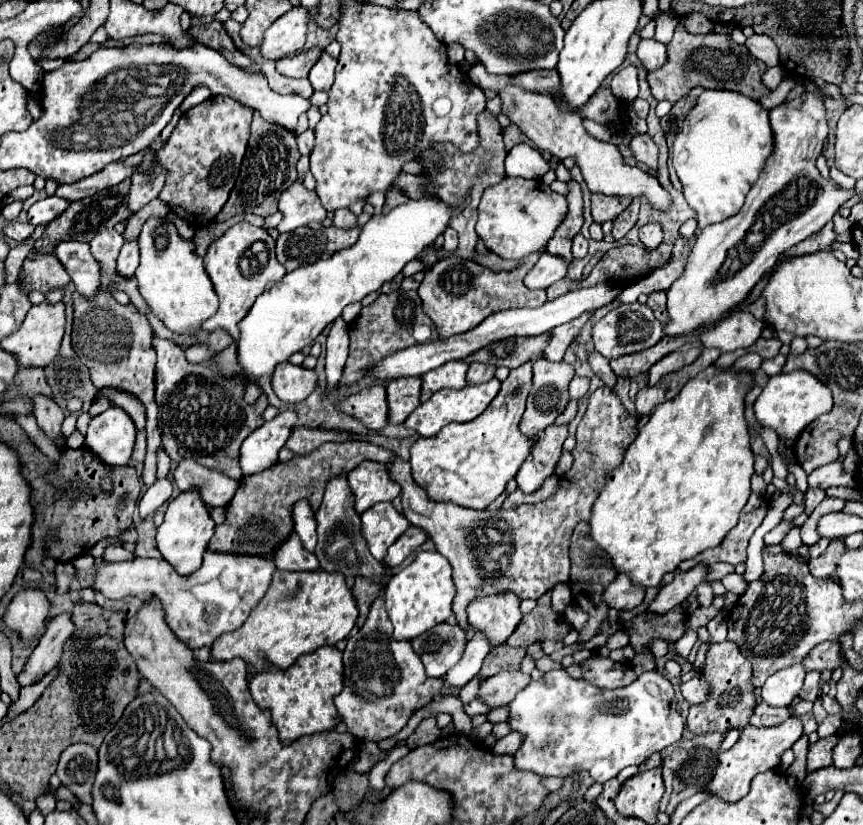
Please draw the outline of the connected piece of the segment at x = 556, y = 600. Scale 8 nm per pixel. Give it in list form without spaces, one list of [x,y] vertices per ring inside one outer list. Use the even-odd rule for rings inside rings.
[[[557,584],[551,592],[551,608],[555,614],[565,614],[565,608],[571,604],[571,592],[567,584]]]

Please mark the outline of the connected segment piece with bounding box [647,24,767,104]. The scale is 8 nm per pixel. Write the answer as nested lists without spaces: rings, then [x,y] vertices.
[[[683,24],[677,26],[673,40],[667,44],[667,62],[655,72],[647,74],[647,82],[651,86],[651,94],[657,100],[669,100],[675,104],[677,100],[685,98],[695,86],[707,88],[707,90],[731,90],[731,92],[743,92],[745,96],[759,100],[767,94],[767,88],[761,84],[761,74],[765,66],[759,64],[745,46],[737,46],[727,34],[705,34],[695,36],[689,34]]]

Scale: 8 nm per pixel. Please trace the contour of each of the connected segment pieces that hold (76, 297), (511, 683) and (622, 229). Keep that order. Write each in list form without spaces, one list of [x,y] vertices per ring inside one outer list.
[[[101,288],[101,292],[97,292],[97,296],[93,300],[85,300],[81,294],[73,294],[73,350],[77,352],[77,356],[81,356],[81,360],[85,360],[85,366],[89,368],[91,380],[93,384],[101,390],[101,388],[117,388],[123,392],[133,394],[135,398],[139,398],[147,410],[147,456],[145,456],[145,466],[143,466],[143,474],[141,480],[145,486],[155,484],[157,480],[157,450],[161,446],[161,432],[157,428],[157,404],[155,404],[155,350],[153,350],[153,330],[149,326],[149,320],[137,312],[137,308],[133,308],[133,304],[121,306],[115,302],[115,298],[111,296],[111,292],[107,292],[105,288]]]
[[[499,672],[487,680],[481,682],[477,698],[487,704],[489,708],[507,706],[519,690],[523,690],[529,684],[531,676],[523,672]]]
[[[633,200],[633,202],[629,204],[629,208],[623,210],[623,212],[615,218],[615,222],[613,222],[613,236],[615,236],[617,240],[623,238],[623,236],[635,226],[637,214],[639,214],[639,200]]]

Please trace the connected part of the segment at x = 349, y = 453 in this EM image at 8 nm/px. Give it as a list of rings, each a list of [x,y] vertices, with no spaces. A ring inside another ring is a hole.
[[[327,442],[315,452],[309,452],[305,456],[293,456],[289,462],[279,462],[261,474],[243,478],[233,500],[227,504],[225,522],[215,526],[215,536],[209,542],[209,550],[273,558],[273,552],[293,534],[291,510],[295,502],[307,498],[311,510],[317,512],[329,478],[347,474],[365,460],[387,462],[389,456],[395,454],[391,450],[367,442]]]

